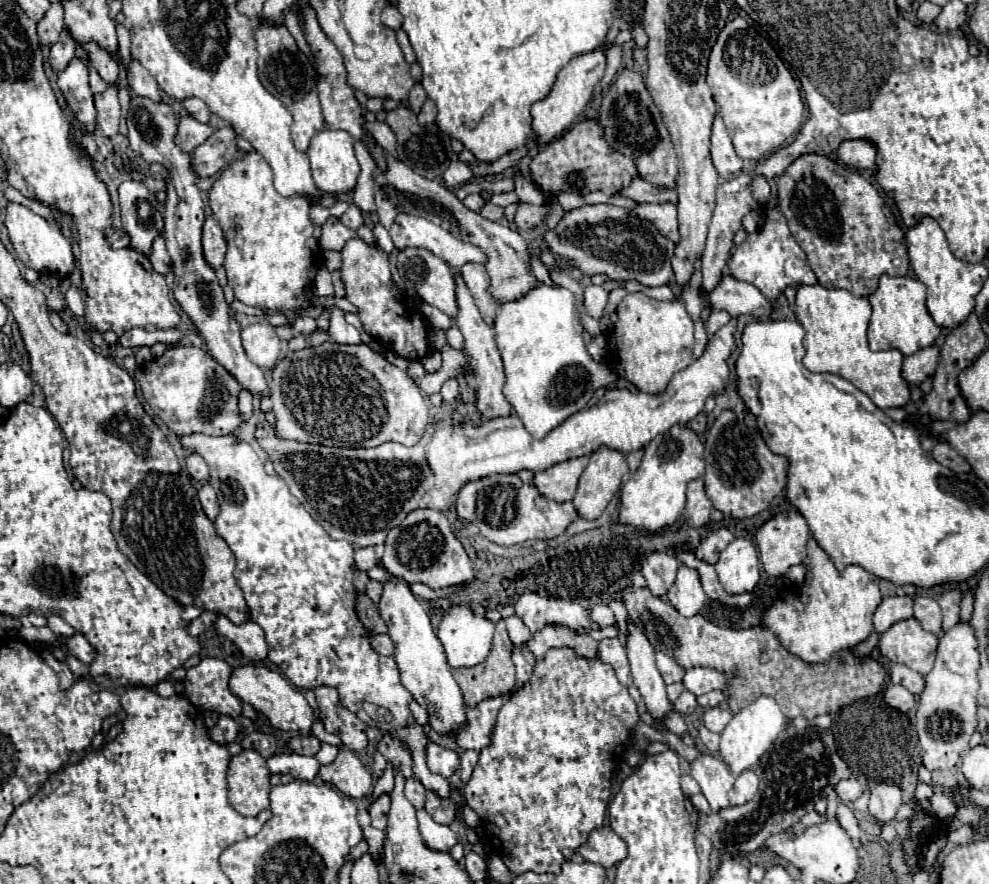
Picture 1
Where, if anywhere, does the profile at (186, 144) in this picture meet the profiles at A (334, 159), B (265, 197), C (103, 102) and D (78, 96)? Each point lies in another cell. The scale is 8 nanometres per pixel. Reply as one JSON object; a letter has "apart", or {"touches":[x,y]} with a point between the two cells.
{"A":"apart","B":"apart","C":"apart","D":"apart"}

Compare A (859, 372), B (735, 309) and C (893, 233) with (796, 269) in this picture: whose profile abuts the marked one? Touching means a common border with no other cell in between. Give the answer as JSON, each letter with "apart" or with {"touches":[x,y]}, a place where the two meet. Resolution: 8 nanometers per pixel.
{"A":{"touches":[806,283]},"B":{"touches":[751,284]},"C":{"touches":[797,242]}}

